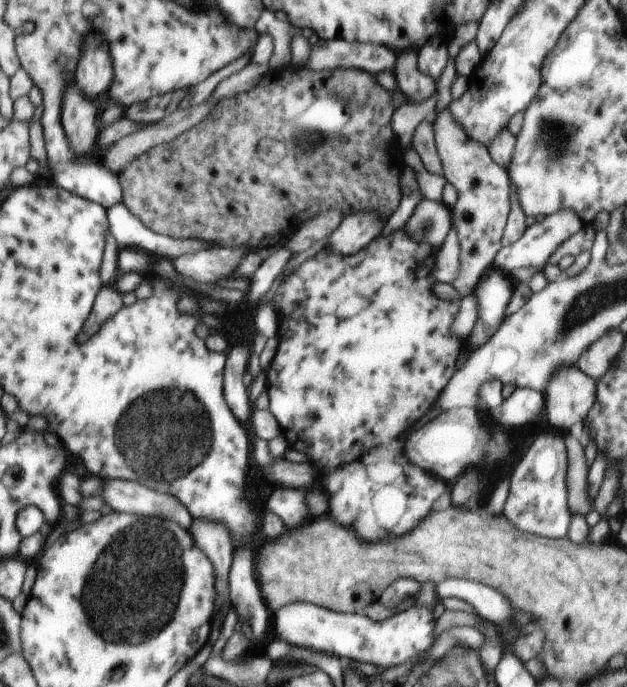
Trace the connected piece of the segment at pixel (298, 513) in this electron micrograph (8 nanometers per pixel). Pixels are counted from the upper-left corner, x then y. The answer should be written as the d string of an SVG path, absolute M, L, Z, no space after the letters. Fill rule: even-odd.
M278 488L270 502L268 508L276 514L280 514L290 528L300 526L308 518L308 508L306 508L306 498L302 490L294 488Z

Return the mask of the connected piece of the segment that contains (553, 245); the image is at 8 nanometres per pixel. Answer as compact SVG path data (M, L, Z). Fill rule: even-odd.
M568 209L559 210L558 213L546 216L540 222L536 221L531 226L527 226L524 234L514 244L503 246L496 253L492 265L508 272L516 268L542 269L552 253L564 242L569 242L571 236L582 228L585 228L585 223L577 212Z

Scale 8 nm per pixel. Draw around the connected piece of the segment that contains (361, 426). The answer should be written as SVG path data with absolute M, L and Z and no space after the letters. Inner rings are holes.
M404 228L376 237L369 242L366 248L351 255L335 253L326 247L312 258L309 257L302 262L289 277L287 276L272 298L273 303L279 309L279 317L282 320L290 320L290 323L280 323L282 346L280 346L280 352L278 352L272 368L268 370L268 392L272 396L270 410L280 420L284 428L283 432L288 436L286 440L289 448L300 446L300 450L308 450L308 454L312 454L312 458L316 458L316 462L320 462L320 466L324 466L324 470L328 470L328 472L322 470L322 474L324 474L322 484L326 484L324 492L328 496L330 516L336 518L336 522L344 522L344 526L354 530L355 534L367 543L383 543L387 539L411 533L411 530L414 530L420 524L420 521L423 521L432 512L434 500L438 500L444 492L448 492L444 480L440 480L437 475L432 476L431 471L424 470L423 467L416 465L404 454L404 444L406 444L404 432L430 410L430 406L436 402L436 398L450 384L451 378L457 371L456 360L458 360L458 348L460 348L459 344L462 340L459 337L452 336L450 328L456 320L460 306L452 301L440 302L440 298L434 296L434 292L432 292L432 286L435 283L432 270L434 270L434 262L436 262L440 249L440 247L432 246L429 242L416 242L415 239L408 236ZM300 304L308 304L306 324L296 323L294 318L290 318Z

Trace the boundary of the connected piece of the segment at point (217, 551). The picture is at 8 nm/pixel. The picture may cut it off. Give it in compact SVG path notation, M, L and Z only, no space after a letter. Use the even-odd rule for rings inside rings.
M196 519L191 531L196 537L198 546L211 558L215 564L217 574L217 587L219 592L217 610L215 611L215 624L213 625L213 633L211 642L220 638L222 632L222 624L217 622L218 612L220 608L228 602L231 602L231 584L230 576L235 559L235 538L232 529L222 521L213 521L210 519Z

